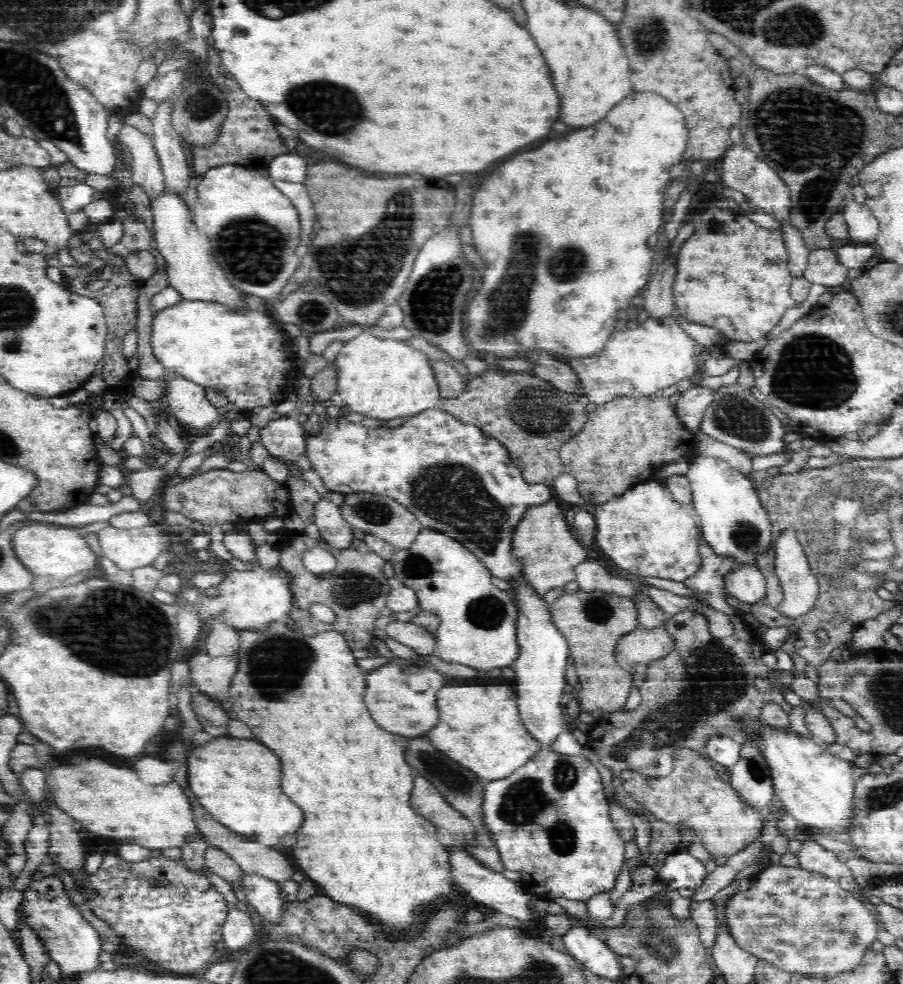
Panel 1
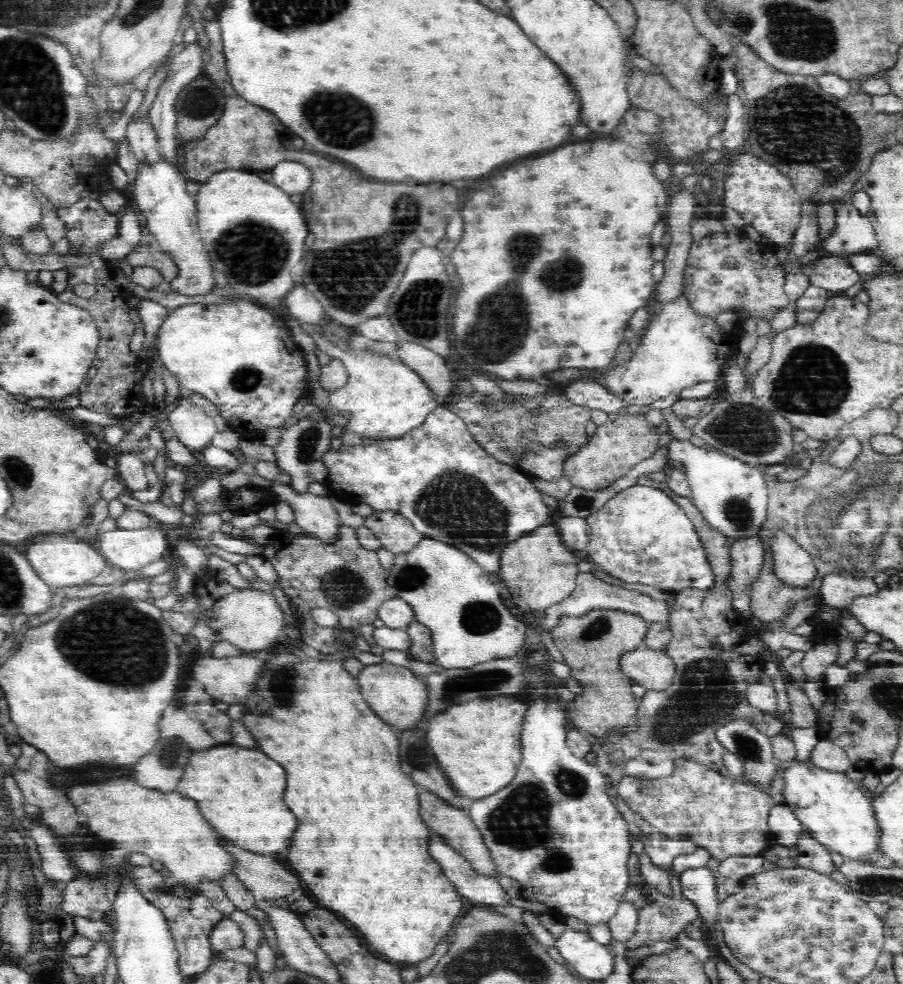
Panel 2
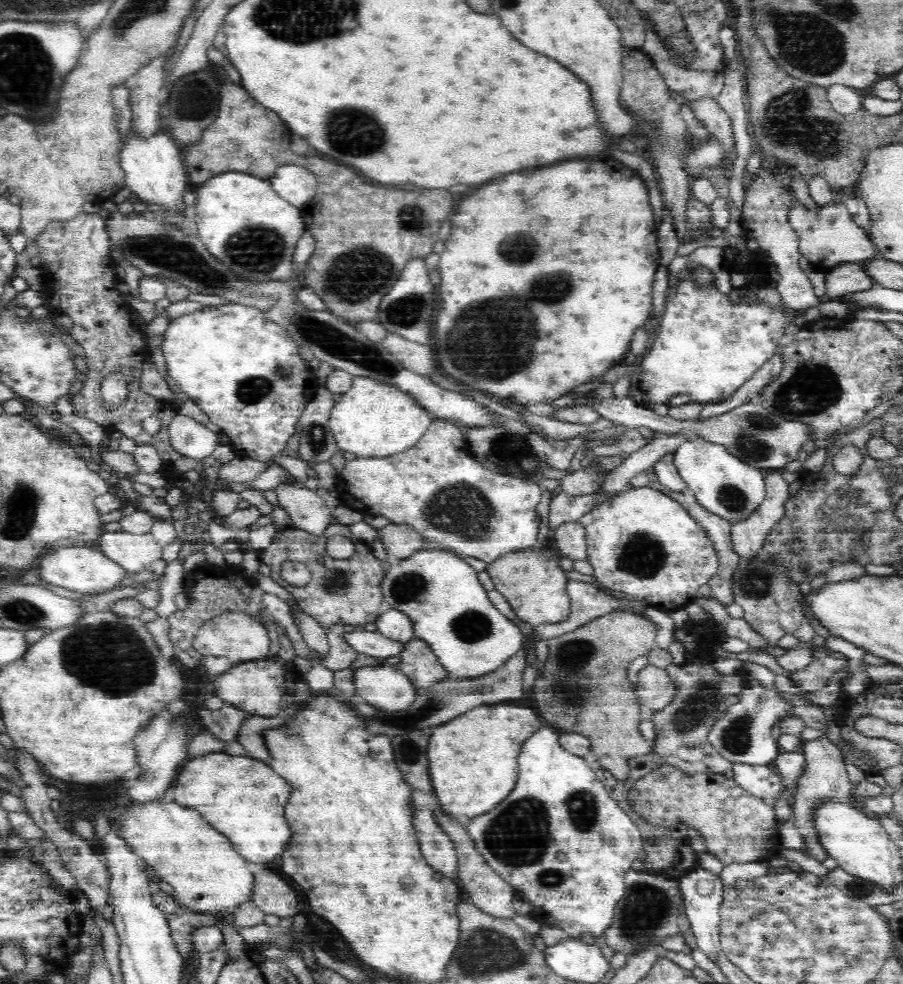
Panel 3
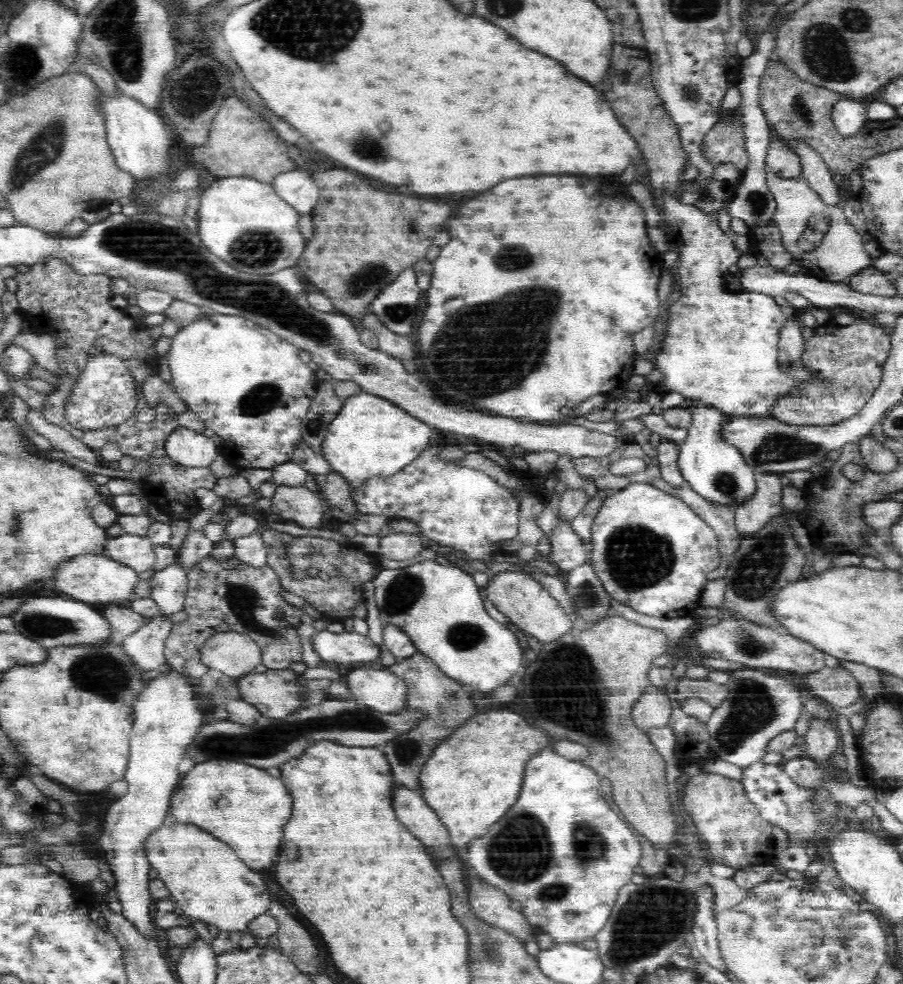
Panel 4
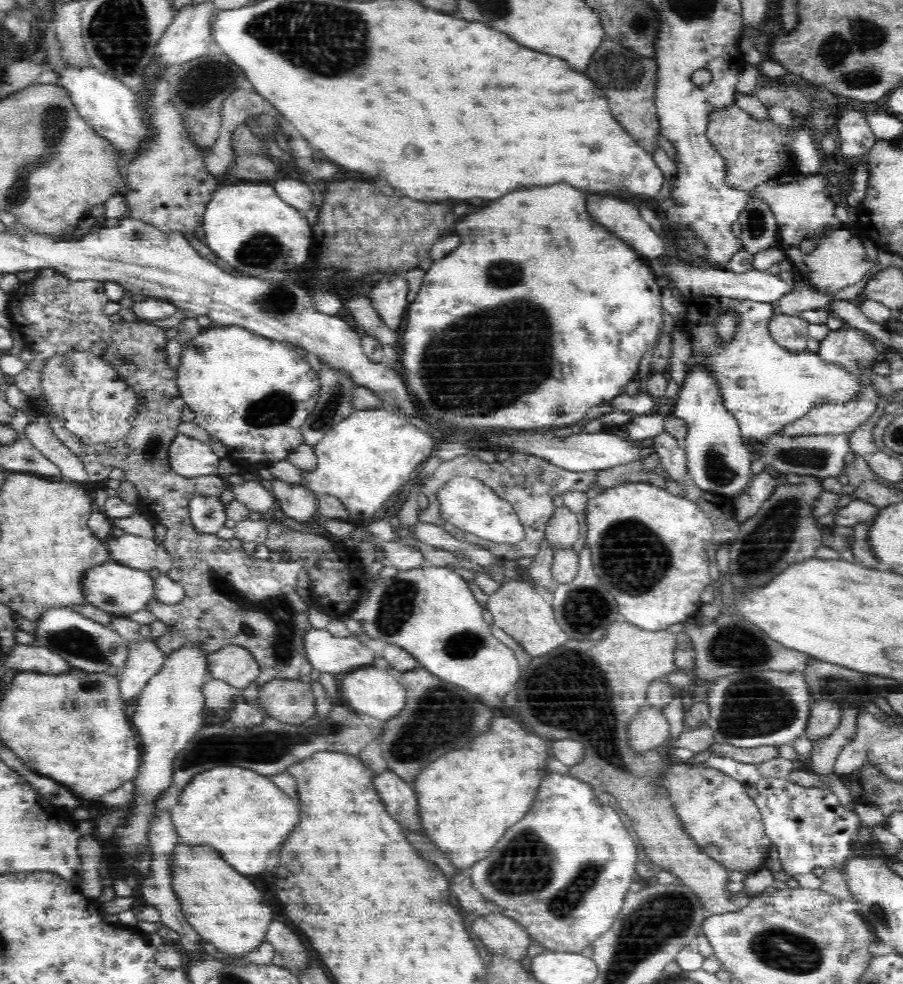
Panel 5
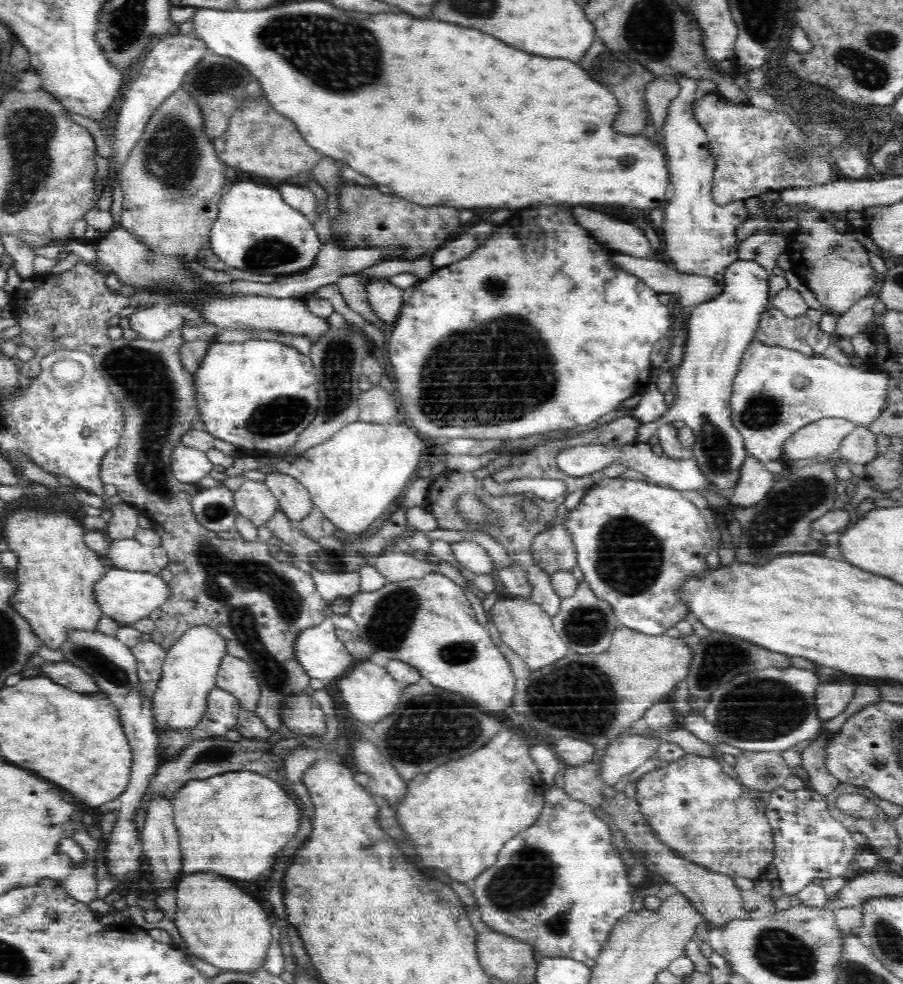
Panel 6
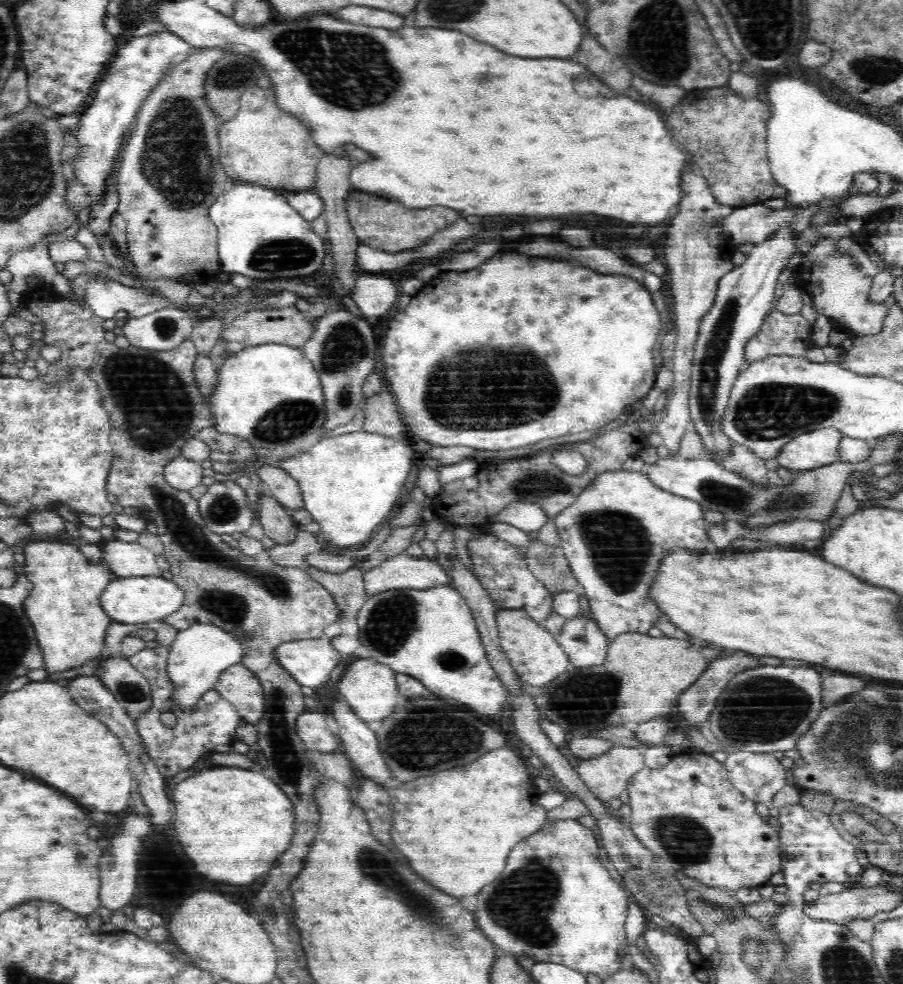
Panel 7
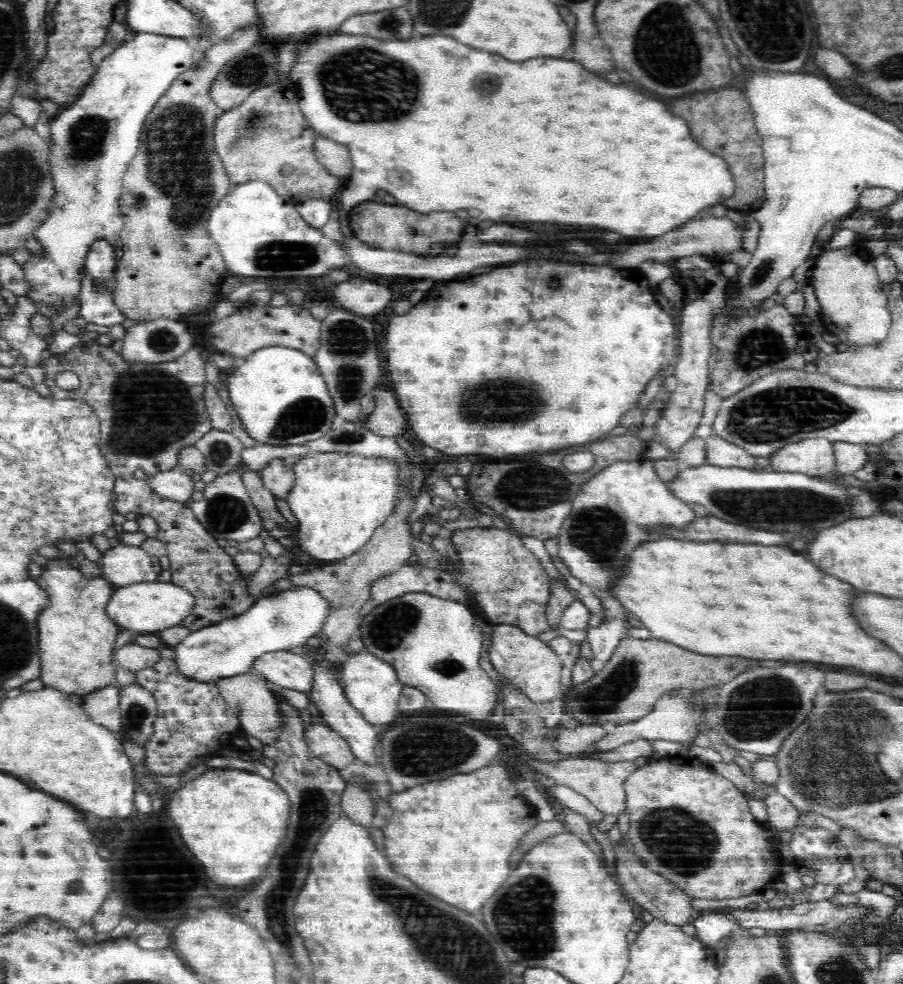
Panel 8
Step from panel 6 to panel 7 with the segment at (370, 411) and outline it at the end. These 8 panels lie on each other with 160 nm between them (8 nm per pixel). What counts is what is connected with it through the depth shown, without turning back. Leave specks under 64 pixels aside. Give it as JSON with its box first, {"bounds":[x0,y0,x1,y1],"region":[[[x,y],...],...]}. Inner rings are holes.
{"bounds":[363,389,407,436],"region":[[[387,389],[365,398],[363,411],[363,430],[388,436],[401,436],[407,433],[395,397]]]}

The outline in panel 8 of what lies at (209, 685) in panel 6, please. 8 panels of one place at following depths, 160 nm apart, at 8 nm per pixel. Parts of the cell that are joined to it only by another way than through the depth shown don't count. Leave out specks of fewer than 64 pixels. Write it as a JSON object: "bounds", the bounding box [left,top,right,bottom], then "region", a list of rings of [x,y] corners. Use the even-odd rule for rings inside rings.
{"bounds":[174,587,327,683],"region":[[[308,587],[260,600],[235,619],[220,621],[186,634],[174,645],[176,672],[184,679],[205,683],[217,683],[220,678],[246,672],[264,652],[302,648],[306,638],[314,636],[314,632],[323,626],[326,612],[327,601]]]}

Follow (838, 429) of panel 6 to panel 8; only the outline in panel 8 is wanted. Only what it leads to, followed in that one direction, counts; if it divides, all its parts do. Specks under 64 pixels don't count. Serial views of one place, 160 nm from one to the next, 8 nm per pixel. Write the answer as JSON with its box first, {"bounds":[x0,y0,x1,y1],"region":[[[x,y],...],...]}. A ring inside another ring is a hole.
{"bounds":[769,436,835,479],"region":[[[818,436],[787,444],[769,458],[778,472],[801,472],[822,479],[835,473],[834,448],[834,440]]]}

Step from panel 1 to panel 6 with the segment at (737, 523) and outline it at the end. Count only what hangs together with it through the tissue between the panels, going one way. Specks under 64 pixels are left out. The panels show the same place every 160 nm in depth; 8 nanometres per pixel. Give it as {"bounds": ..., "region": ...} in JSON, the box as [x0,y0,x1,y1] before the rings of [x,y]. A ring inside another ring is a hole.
{"bounds":[662,258,769,492],"region":[[[739,258],[738,260],[736,260],[736,262],[733,262],[727,268],[725,275],[722,277],[722,279],[725,281],[725,291],[723,292],[723,294],[719,297],[716,297],[715,299],[712,299],[711,301],[708,301],[707,303],[696,305],[688,310],[690,317],[690,321],[687,328],[687,331],[689,333],[688,340],[683,350],[683,358],[677,360],[679,369],[676,370],[676,372],[674,372],[674,380],[676,380],[676,390],[678,392],[676,392],[676,396],[672,406],[670,406],[668,410],[664,412],[664,414],[662,414],[662,420],[664,420],[664,422],[670,422],[671,424],[672,420],[677,420],[678,423],[689,426],[692,429],[692,431],[694,431],[694,444],[692,444],[692,448],[688,452],[688,456],[696,462],[696,466],[698,467],[698,469],[700,469],[702,475],[706,477],[706,482],[710,483],[710,485],[712,485],[712,488],[715,488],[715,490],[717,490],[718,492],[735,488],[735,486],[739,483],[740,480],[741,468],[744,466],[744,464],[747,463],[749,456],[748,450],[745,446],[745,438],[742,436],[742,433],[739,431],[739,428],[736,428],[736,425],[734,424],[734,422],[732,422],[731,419],[732,412],[730,396],[732,396],[732,384],[734,376],[736,375],[738,364],[740,364],[742,356],[748,349],[748,344],[751,342],[751,339],[755,336],[756,330],[758,329],[760,317],[763,314],[764,306],[767,303],[767,289],[769,287],[767,284],[766,271],[767,269],[765,269],[763,266],[760,266],[760,264],[754,261],[742,260]]]}

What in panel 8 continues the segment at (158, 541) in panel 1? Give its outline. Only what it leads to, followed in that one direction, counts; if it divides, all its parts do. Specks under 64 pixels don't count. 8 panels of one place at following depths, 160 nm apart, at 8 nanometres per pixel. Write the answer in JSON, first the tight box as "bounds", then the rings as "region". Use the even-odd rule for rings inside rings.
{"bounds":[100,542,160,587],"region":[[[120,542],[118,546],[108,549],[100,558],[104,578],[116,587],[155,580],[160,570],[158,562],[149,552],[140,546],[128,546]]]}

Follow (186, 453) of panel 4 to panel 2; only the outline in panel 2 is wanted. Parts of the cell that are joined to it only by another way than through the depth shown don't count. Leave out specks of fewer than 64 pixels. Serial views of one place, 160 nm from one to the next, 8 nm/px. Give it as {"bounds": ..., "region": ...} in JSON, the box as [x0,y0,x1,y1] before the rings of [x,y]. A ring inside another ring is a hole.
{"bounds":[168,392,217,450],"region":[[[192,392],[180,394],[178,398],[180,401],[169,413],[168,423],[184,444],[192,449],[204,450],[217,432],[213,417],[192,402]]]}

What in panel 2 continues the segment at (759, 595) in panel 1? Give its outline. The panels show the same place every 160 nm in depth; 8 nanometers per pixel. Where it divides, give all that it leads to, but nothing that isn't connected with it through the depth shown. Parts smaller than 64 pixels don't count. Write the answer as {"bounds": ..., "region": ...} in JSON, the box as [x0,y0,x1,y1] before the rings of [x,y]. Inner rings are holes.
{"bounds":[724,536,766,613],"region":[[[758,536],[731,544],[731,564],[724,585],[733,595],[733,605],[739,613],[746,613],[751,603],[748,588],[757,583],[766,558]]]}

